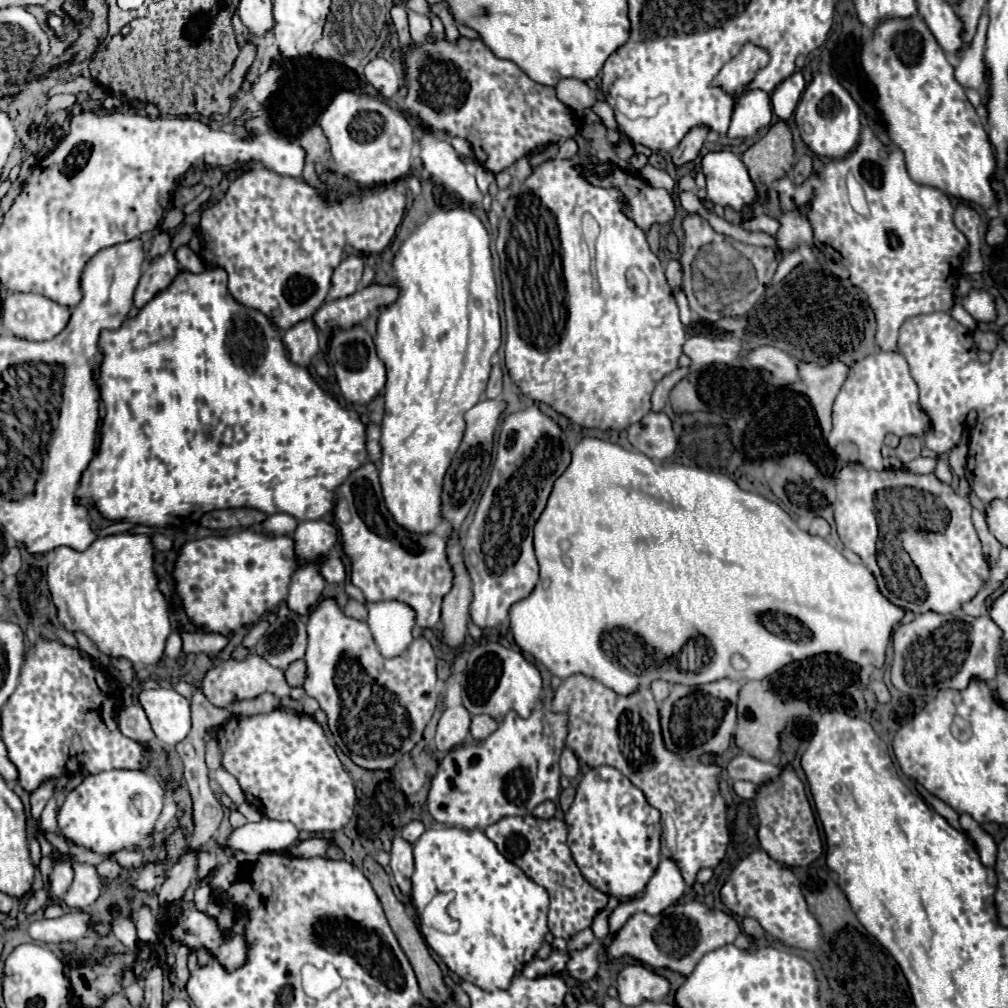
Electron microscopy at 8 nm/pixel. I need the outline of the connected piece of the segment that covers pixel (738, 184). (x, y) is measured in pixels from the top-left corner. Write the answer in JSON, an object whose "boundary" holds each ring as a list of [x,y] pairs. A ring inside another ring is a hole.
{"boundary":[[[710,151],[702,157],[702,173],[706,175],[706,191],[708,191],[708,199],[726,207],[734,207],[736,211],[746,209],[748,205],[754,203],[756,199],[756,189],[754,183],[750,181],[750,175],[744,167],[744,163],[740,161],[738,155],[734,155],[732,151]]]}

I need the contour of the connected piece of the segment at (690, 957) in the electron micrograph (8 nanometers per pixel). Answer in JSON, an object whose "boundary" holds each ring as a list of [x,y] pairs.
{"boundary":[[[690,901],[684,905],[672,905],[656,917],[648,913],[634,913],[614,935],[608,947],[608,955],[632,955],[634,959],[640,959],[642,963],[648,963],[652,967],[668,967],[682,975],[690,975],[702,955],[732,943],[738,935],[740,927],[730,915],[708,909],[698,901]]]}

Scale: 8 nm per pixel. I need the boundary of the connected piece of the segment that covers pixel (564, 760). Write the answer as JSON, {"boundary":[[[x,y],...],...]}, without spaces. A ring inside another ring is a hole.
{"boundary":[[[564,749],[562,751],[562,755],[560,755],[560,771],[562,771],[562,775],[564,777],[568,777],[568,779],[572,779],[572,777],[576,777],[576,773],[578,773],[578,759],[576,759],[576,755],[572,753],[572,749]]]}

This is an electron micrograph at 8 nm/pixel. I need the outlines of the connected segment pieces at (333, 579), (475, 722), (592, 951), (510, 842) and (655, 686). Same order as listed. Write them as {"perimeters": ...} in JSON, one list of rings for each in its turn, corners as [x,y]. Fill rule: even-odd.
{"perimeters":[[[[328,555],[326,559],[320,561],[320,575],[324,577],[326,583],[336,583],[336,585],[346,579],[344,565],[336,555]]],[[[474,715],[472,717],[472,723],[470,723],[472,739],[482,741],[482,739],[486,739],[496,729],[498,729],[498,723],[490,715]]],[[[586,945],[582,949],[568,951],[566,969],[562,971],[562,975],[568,975],[578,983],[588,983],[598,977],[598,967],[600,967],[600,963],[598,963],[596,947]]],[[[532,815],[504,817],[484,829],[486,837],[496,845],[496,849],[514,865],[518,865],[536,885],[544,887],[550,895],[548,925],[554,937],[570,941],[578,931],[592,925],[594,915],[606,907],[608,895],[596,891],[576,867],[570,849],[566,845],[568,827],[562,819],[536,819]]],[[[658,679],[658,681],[652,681],[652,693],[654,693],[654,699],[656,703],[662,703],[668,695],[670,695],[670,683]]]]}

